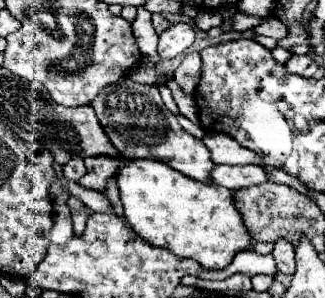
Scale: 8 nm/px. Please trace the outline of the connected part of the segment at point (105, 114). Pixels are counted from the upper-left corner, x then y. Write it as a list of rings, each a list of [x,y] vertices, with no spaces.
[[[126,76],[122,78],[122,82],[116,82],[114,86],[106,86],[102,94],[96,94],[90,106],[94,108],[106,136],[126,160],[138,160],[138,158],[160,160],[172,166],[174,170],[186,174],[188,178],[210,184],[208,174],[214,168],[214,164],[210,160],[208,148],[204,146],[202,140],[190,136],[178,124],[176,116],[164,106],[160,92],[154,84],[152,86],[138,84]]]

